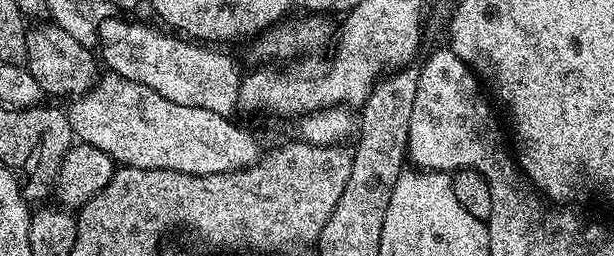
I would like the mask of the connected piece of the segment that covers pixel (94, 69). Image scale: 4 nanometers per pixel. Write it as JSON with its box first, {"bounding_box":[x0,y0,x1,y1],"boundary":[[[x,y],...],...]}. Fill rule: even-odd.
{"bounding_box":[25,20,100,96],"boundary":[[[52,20],[39,21],[27,29],[25,67],[32,76],[36,76],[36,84],[40,84],[42,93],[46,96],[50,94],[77,96],[89,90],[100,74],[100,62],[95,51],[78,43],[73,36],[68,36],[68,32],[64,32],[64,28],[60,28]]]}

